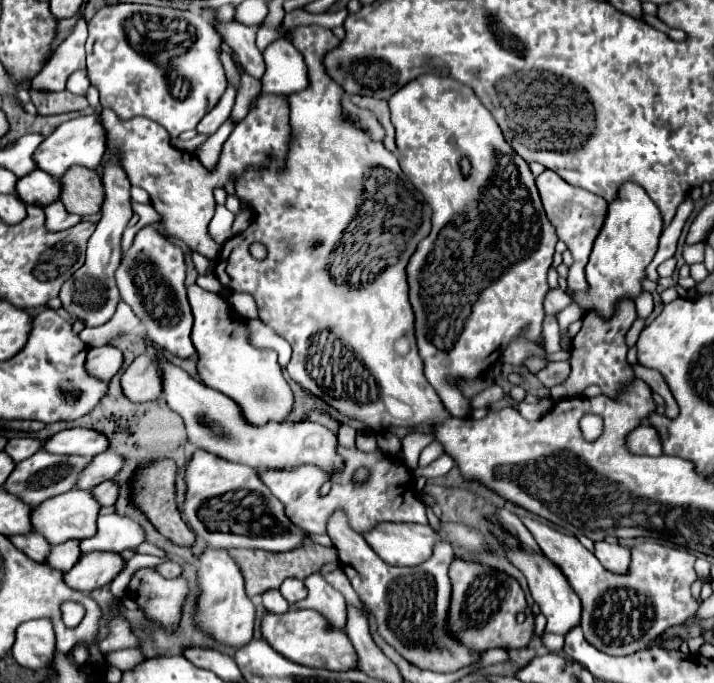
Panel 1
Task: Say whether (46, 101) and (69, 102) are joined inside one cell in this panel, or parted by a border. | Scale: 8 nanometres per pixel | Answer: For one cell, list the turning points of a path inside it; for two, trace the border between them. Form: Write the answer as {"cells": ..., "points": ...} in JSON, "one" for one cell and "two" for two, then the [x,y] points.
{"cells":"one","points":[[56,106]]}

